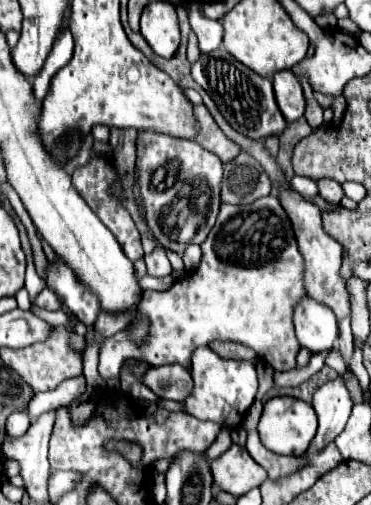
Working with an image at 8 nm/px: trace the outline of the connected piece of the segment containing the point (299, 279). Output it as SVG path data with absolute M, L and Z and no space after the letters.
M265 196L249 206L221 204L215 228L201 244L201 250L203 250L201 264L197 270L191 272L189 278L177 280L165 292L145 290L139 310L143 316L151 320L149 328L151 334L147 336L147 344L143 348L131 344L127 332L117 332L115 336L111 336L111 370L107 370L107 374L101 374L105 380L111 376L119 376L119 366L127 358L143 358L151 366L163 366L163 364L189 366L191 352L197 346L205 346L213 340L229 340L245 344L253 348L261 360L265 360L279 372L295 368L299 342L295 338L293 328L293 306L299 302L301 296L305 296L303 256L297 250L291 222L285 210L281 208L279 200L273 196Z

